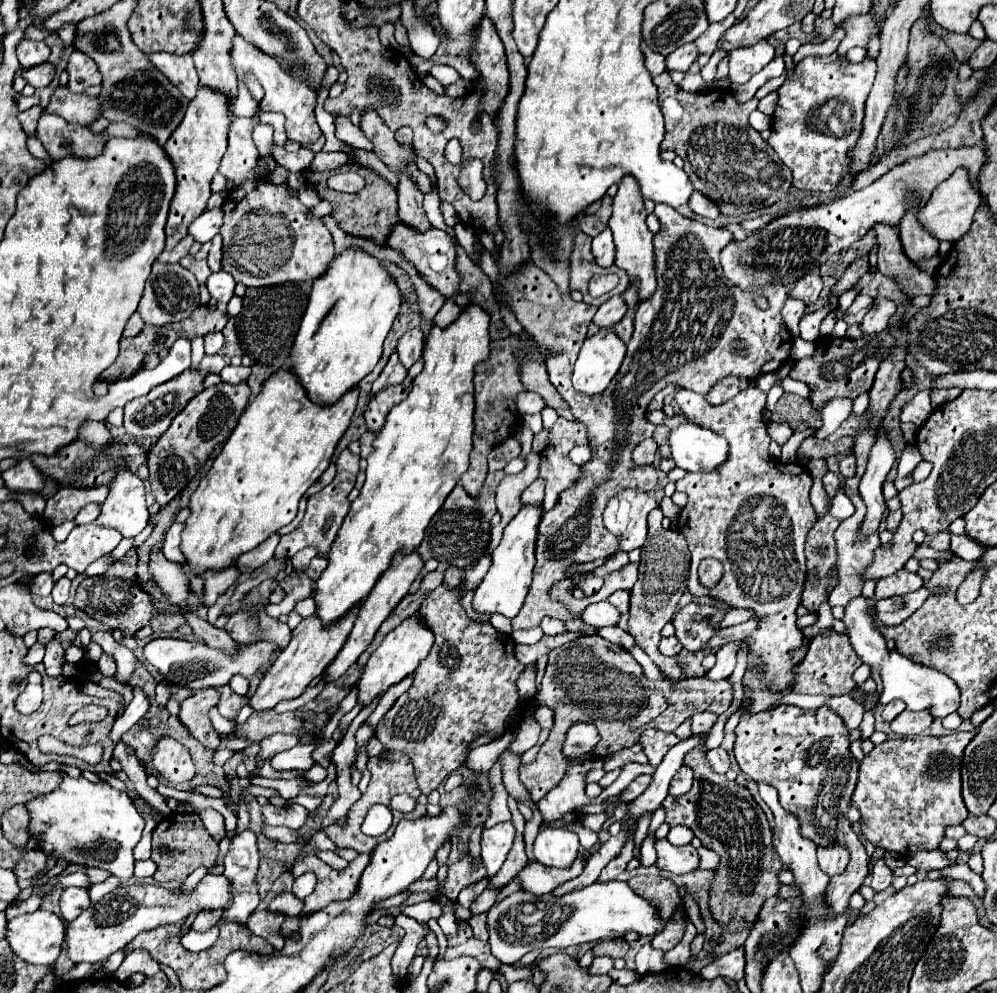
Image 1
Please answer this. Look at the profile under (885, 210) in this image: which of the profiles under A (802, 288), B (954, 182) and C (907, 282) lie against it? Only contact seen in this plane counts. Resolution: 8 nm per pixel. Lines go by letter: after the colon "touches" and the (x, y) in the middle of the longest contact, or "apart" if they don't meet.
A: touches (802, 277)
B: touches (948, 177)
C: touches (884, 224)

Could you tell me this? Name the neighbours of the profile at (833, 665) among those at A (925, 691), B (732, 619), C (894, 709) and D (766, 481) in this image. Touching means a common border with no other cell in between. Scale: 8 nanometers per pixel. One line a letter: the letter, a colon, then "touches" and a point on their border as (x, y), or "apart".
A: touches (853, 649)
B: apart
C: apart
D: touches (792, 677)

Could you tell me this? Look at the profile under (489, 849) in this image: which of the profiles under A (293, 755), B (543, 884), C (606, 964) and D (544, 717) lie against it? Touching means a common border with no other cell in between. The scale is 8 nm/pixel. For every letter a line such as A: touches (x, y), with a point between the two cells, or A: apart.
A: apart
B: apart
C: apart
D: apart

